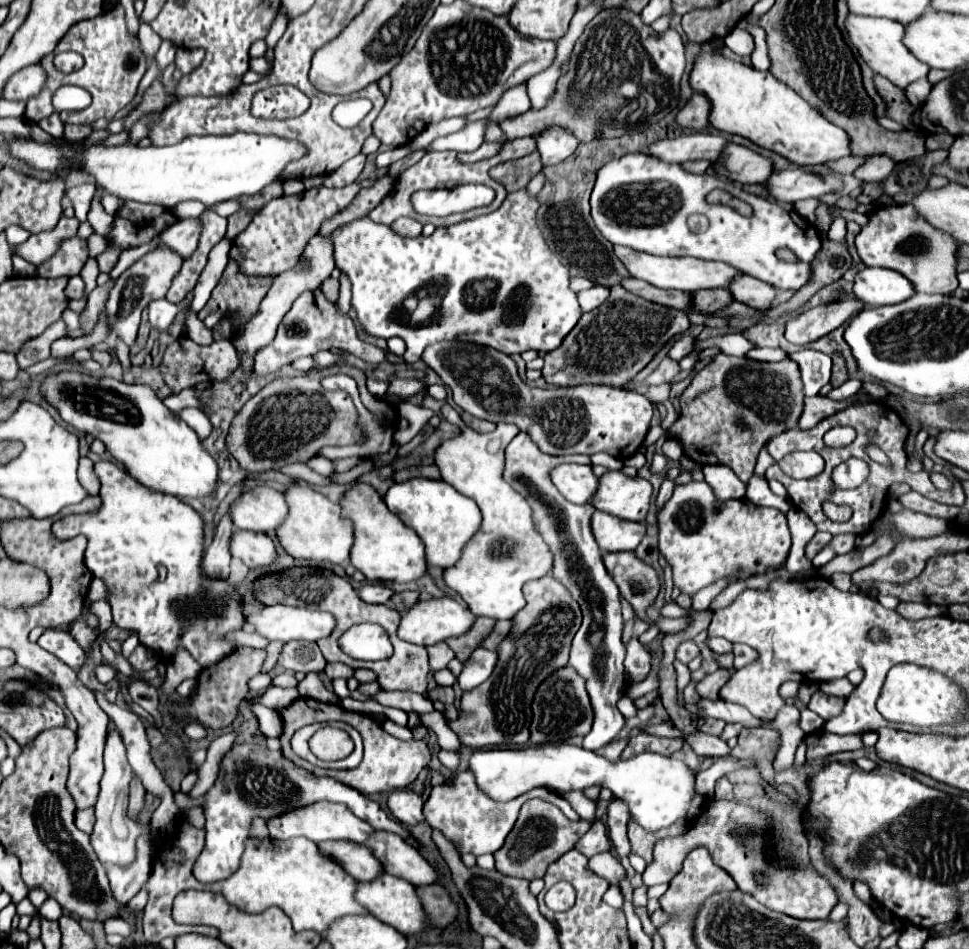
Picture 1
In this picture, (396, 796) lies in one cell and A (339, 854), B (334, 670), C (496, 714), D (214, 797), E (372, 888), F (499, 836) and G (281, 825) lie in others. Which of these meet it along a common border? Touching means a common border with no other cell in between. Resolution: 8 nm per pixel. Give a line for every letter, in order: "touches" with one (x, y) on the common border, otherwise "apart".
A: apart
B: apart
C: apart
D: touches (395, 819)
E: apart
F: touches (423, 809)
G: apart

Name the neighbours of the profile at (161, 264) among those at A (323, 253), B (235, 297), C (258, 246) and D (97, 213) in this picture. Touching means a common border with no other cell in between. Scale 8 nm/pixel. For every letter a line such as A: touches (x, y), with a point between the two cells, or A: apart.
A: apart
B: apart
C: apart
D: apart

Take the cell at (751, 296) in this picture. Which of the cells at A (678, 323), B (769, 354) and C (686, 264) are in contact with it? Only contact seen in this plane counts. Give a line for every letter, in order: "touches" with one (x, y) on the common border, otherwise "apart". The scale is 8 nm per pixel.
A: apart
B: apart
C: touches (731, 280)

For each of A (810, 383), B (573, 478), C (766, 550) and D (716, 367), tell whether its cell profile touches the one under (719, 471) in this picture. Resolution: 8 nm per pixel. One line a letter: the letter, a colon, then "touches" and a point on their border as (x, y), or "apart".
A: apart
B: apart
C: touches (717, 497)
D: touches (730, 469)

